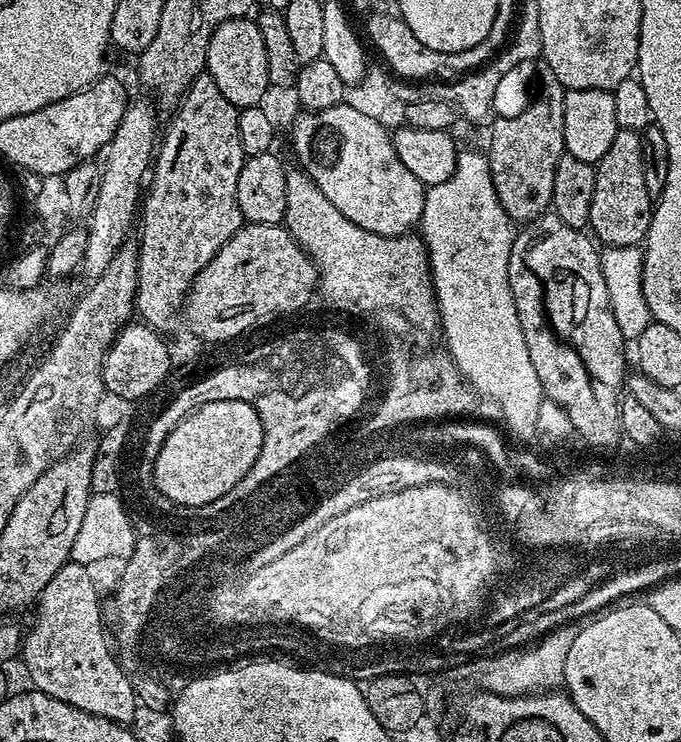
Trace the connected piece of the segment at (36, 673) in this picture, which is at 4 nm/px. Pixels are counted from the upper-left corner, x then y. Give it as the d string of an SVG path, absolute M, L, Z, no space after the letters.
M69 562L58 570L58 574L54 574L54 578L50 578L50 582L46 582L46 590L42 590L34 608L36 621L22 640L22 657L35 691L50 694L50 698L58 698L58 702L66 702L75 709L127 725L132 722L138 705L134 680L119 667L117 657L111 651L108 653L104 620L100 617L100 596L96 593L96 580L92 572L93 569L87 564Z

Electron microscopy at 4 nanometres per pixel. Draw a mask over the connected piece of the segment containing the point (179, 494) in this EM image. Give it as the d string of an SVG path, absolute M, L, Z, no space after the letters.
M210 402L196 409L166 438L156 459L154 488L186 507L216 504L254 465L262 450L260 415L252 402Z

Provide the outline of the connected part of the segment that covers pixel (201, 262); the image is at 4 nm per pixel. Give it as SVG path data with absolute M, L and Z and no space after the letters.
M201 74L198 78L194 78L194 82L188 88L188 93L175 109L174 115L176 117L169 122L168 129L165 132L163 129L162 139L159 141L158 151L154 156L154 167L150 172L150 183L143 193L142 207L138 212L138 230L140 226L138 243L140 245L140 253L138 254L136 312L143 323L157 330L165 330L164 328L170 327L175 322L176 315L178 317L181 315L188 295L188 286L192 283L192 279L206 267L210 262L210 258L214 258L218 254L218 250L222 250L224 243L245 223L243 214L238 210L238 198L236 197L238 194L238 174L242 174L242 166L246 159L242 150L242 138L238 138L238 109L228 101L226 94L222 94L222 90L218 90L218 82L214 82L212 76Z

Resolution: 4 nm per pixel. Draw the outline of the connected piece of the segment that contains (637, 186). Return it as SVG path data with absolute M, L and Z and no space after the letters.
M622 128L617 131L614 142L610 142L610 150L606 150L606 154L602 154L602 158L594 166L594 198L590 198L588 228L601 245L610 248L635 248L647 236L652 221L654 198L646 190L643 161L644 142L641 133Z

